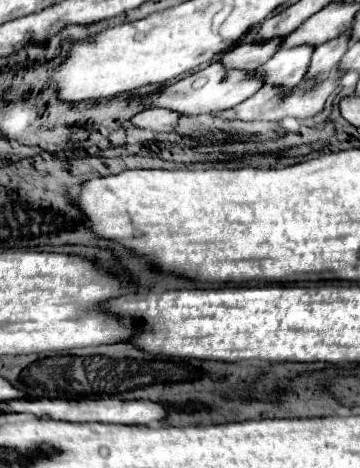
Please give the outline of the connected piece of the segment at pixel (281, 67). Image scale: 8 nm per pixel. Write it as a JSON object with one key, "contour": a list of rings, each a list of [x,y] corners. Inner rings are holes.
{"contour":[[[283,48],[267,64],[257,68],[257,72],[267,74],[267,84],[279,84],[287,92],[299,84],[307,74],[307,64],[311,64],[311,52],[315,48]]]}

